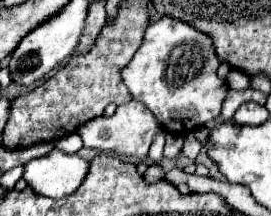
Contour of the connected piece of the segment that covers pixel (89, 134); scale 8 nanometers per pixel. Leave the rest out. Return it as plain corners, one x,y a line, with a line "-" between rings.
129,101
129,103
119,105
115,115
111,115
111,117
97,117
97,119
87,121
85,125
81,125
77,129
77,133
81,135
85,147
93,147
93,149
101,149
101,151
107,151
107,153
117,153
117,155
143,159
143,157
147,157
151,141
153,141
153,137
159,129
161,127
157,127
157,119
153,117
153,113
149,113
149,109
143,103

